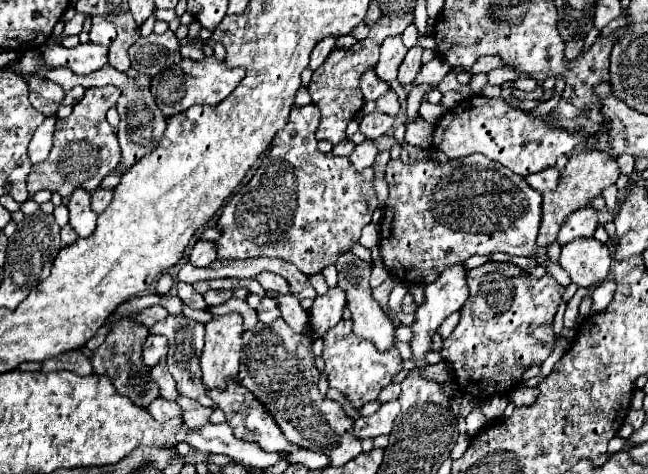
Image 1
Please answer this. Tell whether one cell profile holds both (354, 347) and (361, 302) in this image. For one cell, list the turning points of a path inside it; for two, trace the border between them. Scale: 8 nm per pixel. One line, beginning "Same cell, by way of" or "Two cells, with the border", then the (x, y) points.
Two cells, with the border (351, 320), (353, 322), (354, 334), (358, 338), (373, 342), (380, 352), (384, 353), (395, 348)

